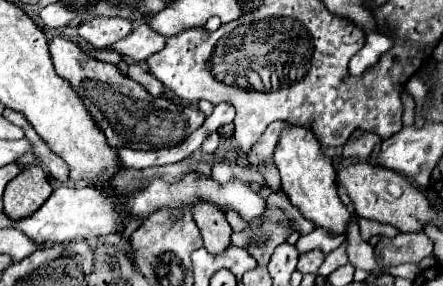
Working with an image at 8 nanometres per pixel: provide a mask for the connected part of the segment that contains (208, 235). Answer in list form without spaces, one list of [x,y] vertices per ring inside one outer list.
[[[207,201],[195,203],[191,213],[197,227],[201,229],[205,249],[209,253],[225,251],[225,247],[229,247],[231,243],[231,233],[233,233],[231,225],[225,219],[225,213],[215,203],[207,203]]]

